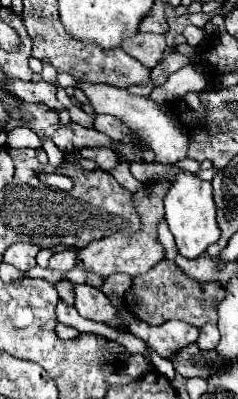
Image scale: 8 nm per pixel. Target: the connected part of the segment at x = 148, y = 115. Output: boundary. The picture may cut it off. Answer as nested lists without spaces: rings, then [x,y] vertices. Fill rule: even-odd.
[[[58,74],[58,86],[62,86],[62,88],[80,86],[84,90],[84,94],[88,96],[94,112],[96,114],[112,114],[112,116],[120,118],[130,130],[134,128],[154,150],[156,162],[176,164],[184,158],[188,158],[188,134],[180,126],[180,120],[168,108],[154,104],[146,96],[132,96],[124,88],[116,88],[116,86],[108,86],[108,84],[78,84],[70,74]]]

